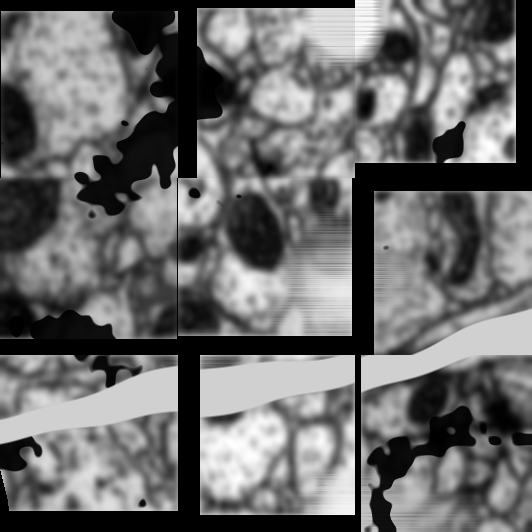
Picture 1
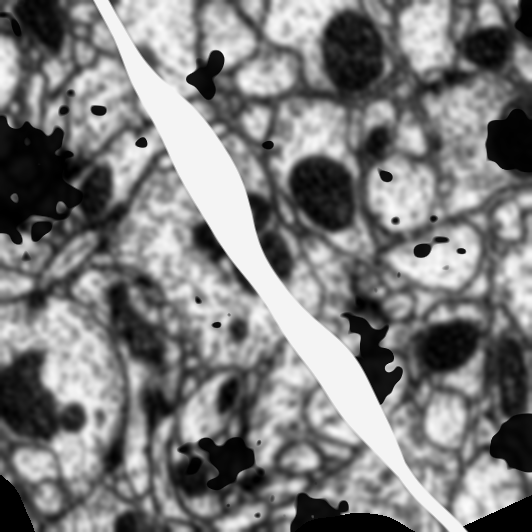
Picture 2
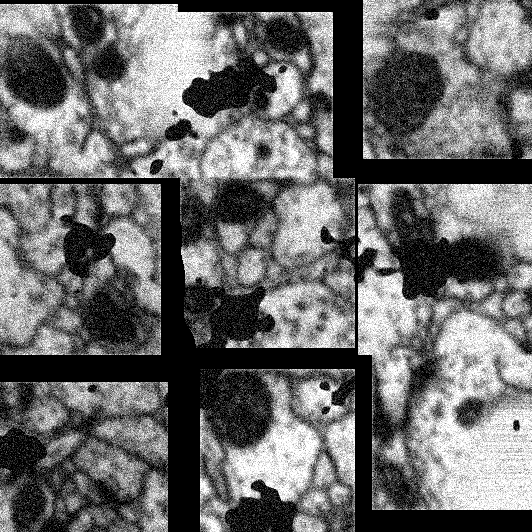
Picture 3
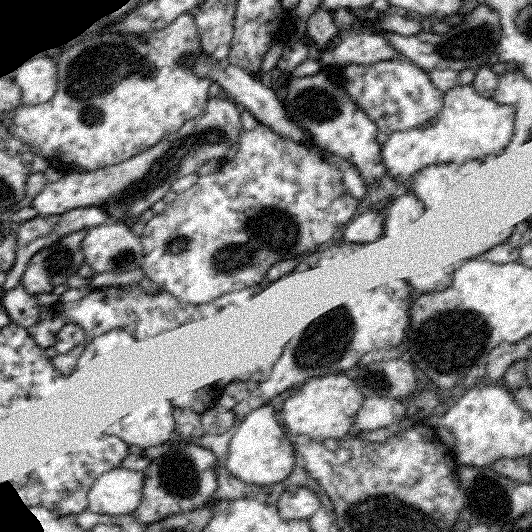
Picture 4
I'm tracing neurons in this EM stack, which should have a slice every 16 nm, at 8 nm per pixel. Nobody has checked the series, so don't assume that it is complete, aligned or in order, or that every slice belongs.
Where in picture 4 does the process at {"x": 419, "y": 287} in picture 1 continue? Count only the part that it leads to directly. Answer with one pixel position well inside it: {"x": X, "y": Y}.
{"x": 280, "y": 199}

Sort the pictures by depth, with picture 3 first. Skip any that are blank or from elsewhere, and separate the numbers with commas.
3, 2, 4, 1

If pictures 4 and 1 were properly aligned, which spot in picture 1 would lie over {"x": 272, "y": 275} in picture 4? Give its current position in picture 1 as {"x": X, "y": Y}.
{"x": 292, "y": 219}

